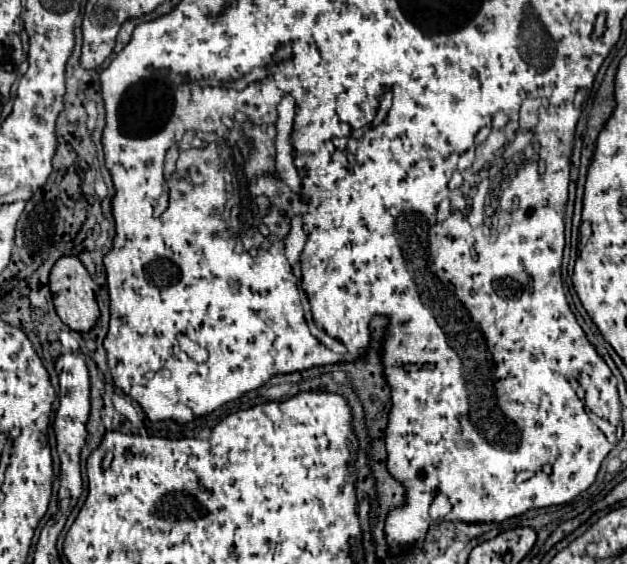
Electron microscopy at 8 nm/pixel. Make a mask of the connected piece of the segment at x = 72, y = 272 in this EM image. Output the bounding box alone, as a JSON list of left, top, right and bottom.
[49,257,99,333]

